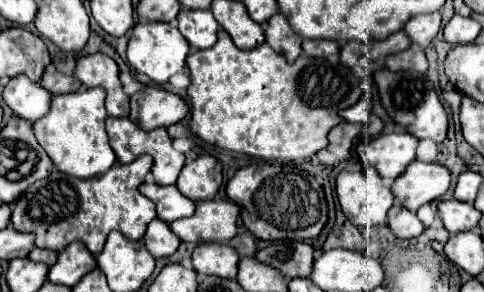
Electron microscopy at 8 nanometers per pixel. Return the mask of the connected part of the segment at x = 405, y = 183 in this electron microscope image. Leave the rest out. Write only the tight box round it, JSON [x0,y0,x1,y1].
[392,160,450,212]

